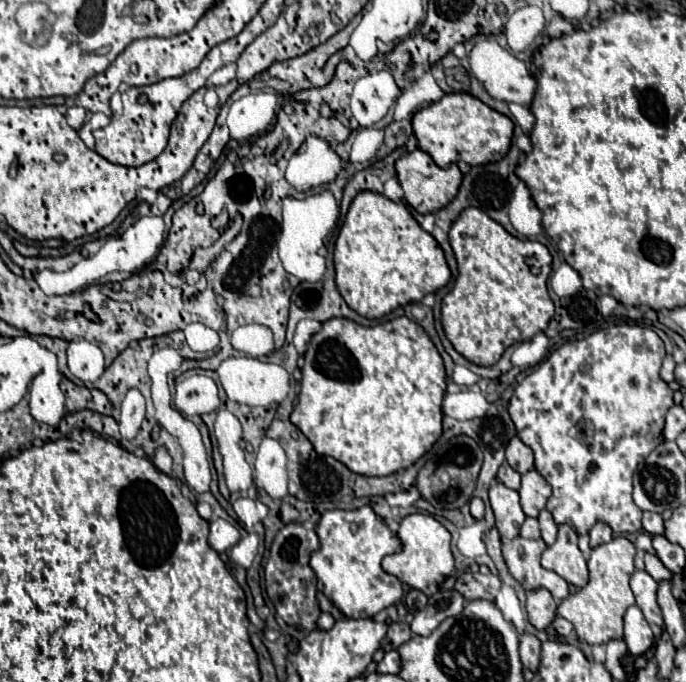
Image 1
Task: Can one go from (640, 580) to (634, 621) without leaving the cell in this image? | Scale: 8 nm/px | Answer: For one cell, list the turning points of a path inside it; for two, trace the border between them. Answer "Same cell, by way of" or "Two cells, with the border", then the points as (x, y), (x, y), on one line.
Two cells, with the border (636, 604), (641, 608), (641, 611), (643, 612), (645, 619), (650, 623), (650, 626), (654, 628)

